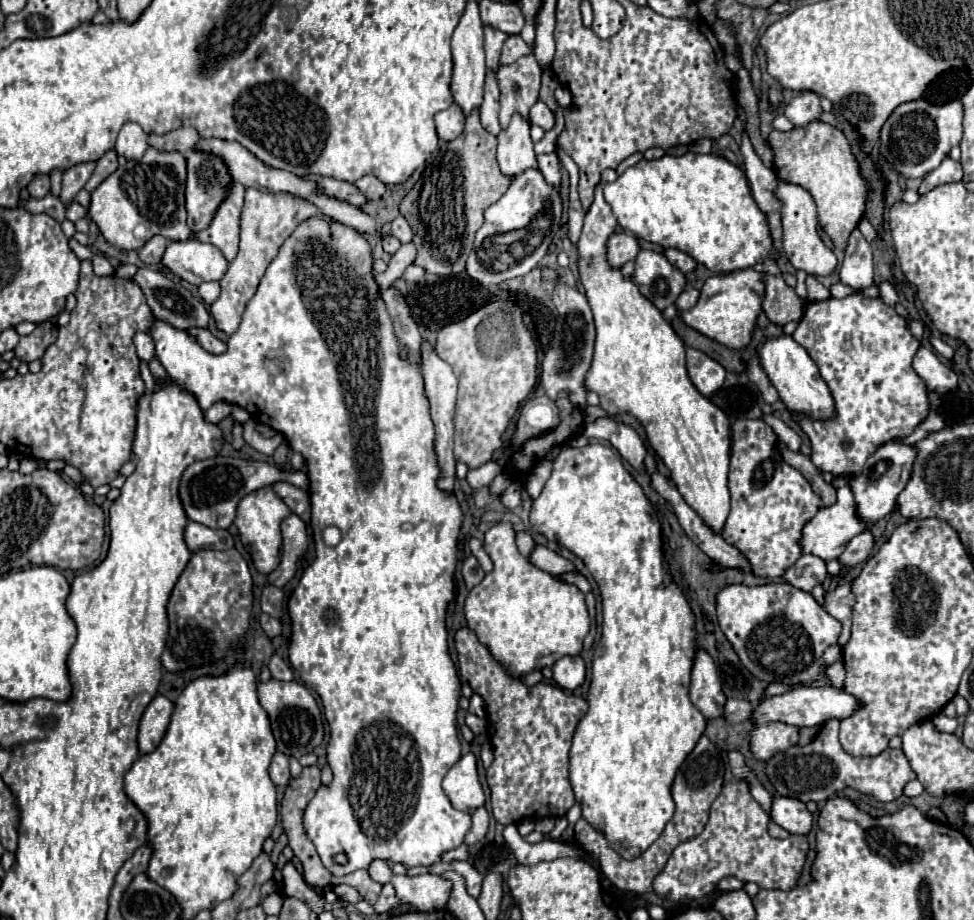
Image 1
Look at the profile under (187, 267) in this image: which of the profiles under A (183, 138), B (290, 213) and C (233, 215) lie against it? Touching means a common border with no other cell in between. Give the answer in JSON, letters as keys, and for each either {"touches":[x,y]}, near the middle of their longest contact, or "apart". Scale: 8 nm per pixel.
{"A":"apart","B":{"touches":[226,272]},"C":{"touches":[215,246]}}

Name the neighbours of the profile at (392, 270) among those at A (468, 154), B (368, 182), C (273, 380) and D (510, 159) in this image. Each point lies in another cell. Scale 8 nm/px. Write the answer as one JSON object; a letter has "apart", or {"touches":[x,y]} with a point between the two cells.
{"A":{"touches":[416,251]},"B":"apart","C":{"touches":[376,283]},"D":"apart"}

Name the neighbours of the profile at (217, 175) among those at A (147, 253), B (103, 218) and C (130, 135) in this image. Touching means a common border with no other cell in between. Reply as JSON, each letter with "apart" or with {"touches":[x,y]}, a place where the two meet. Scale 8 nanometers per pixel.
{"A":"apart","B":{"touches":[184,196]},"C":"apart"}

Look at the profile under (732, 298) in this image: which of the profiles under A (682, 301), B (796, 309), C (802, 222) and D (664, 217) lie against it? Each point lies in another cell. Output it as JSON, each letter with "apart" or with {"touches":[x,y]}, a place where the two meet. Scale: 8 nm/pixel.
{"A":{"touches":[694,304]},"B":{"touches":[764,285]},"C":"apart","D":{"touches":[732,271]}}

